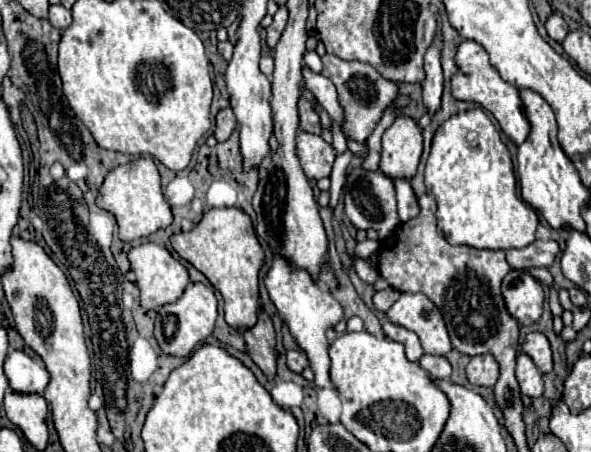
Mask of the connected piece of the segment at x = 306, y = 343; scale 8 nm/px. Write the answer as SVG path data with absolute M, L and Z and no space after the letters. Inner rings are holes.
M274 257L274 263L266 275L266 287L268 287L268 295L270 295L272 303L280 311L280 317L288 323L292 337L298 341L298 345L308 355L310 367L314 371L314 385L316 387L332 387L330 377L328 377L330 357L328 357L326 329L334 327L342 319L340 303L330 295L330 291L322 291L320 285L316 281L312 281L306 271L294 269L282 257Z

